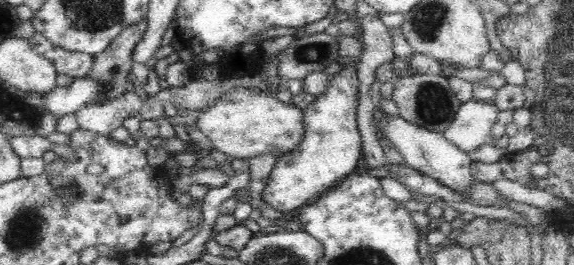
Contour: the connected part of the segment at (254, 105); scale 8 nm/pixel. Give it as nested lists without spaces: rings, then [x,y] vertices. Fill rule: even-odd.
[[[237,86],[221,92],[213,103],[201,108],[197,129],[211,140],[217,151],[245,162],[269,151],[285,155],[299,145],[305,133],[303,109],[291,102],[281,102],[275,94]]]

